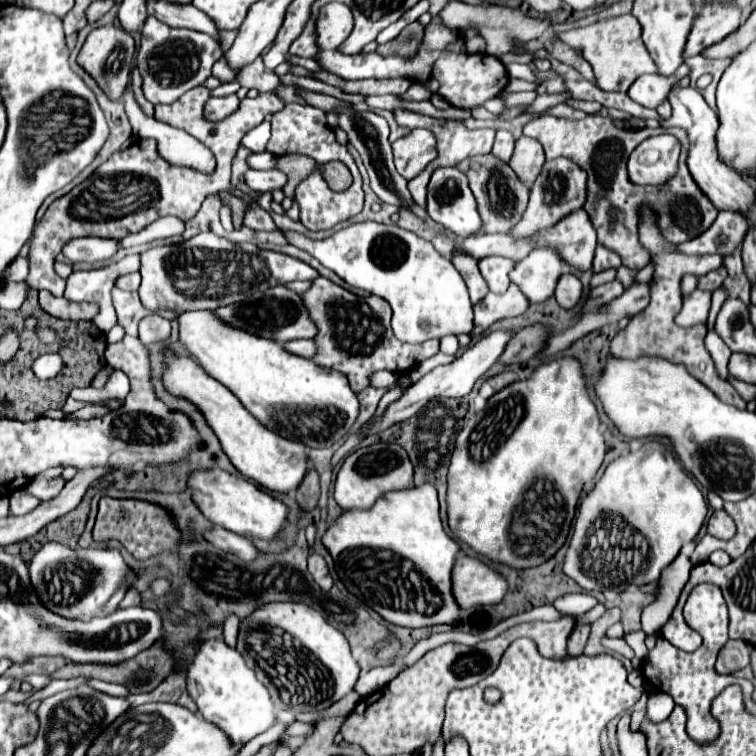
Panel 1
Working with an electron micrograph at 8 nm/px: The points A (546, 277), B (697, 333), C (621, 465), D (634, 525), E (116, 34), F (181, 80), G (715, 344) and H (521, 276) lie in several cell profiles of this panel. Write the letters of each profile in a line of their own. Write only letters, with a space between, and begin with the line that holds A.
A H
B
C D
E
F
G

